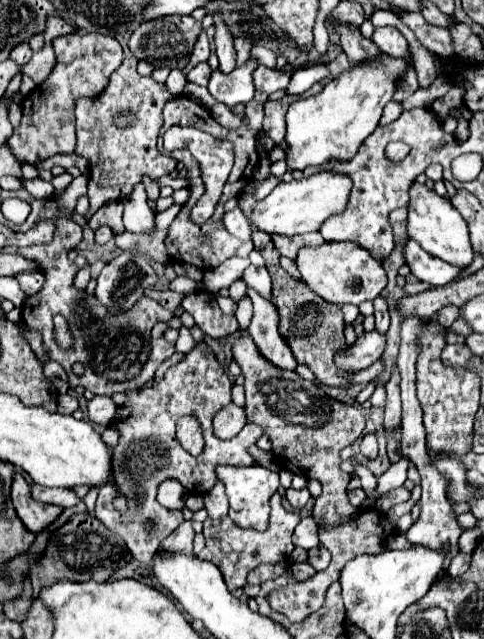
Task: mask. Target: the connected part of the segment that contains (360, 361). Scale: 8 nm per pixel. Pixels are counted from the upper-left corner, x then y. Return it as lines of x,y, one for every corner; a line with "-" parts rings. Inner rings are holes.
371,331
363,333
355,339
355,343
345,345
335,353
335,367
345,373
355,373
361,369
371,367
385,349
385,337

